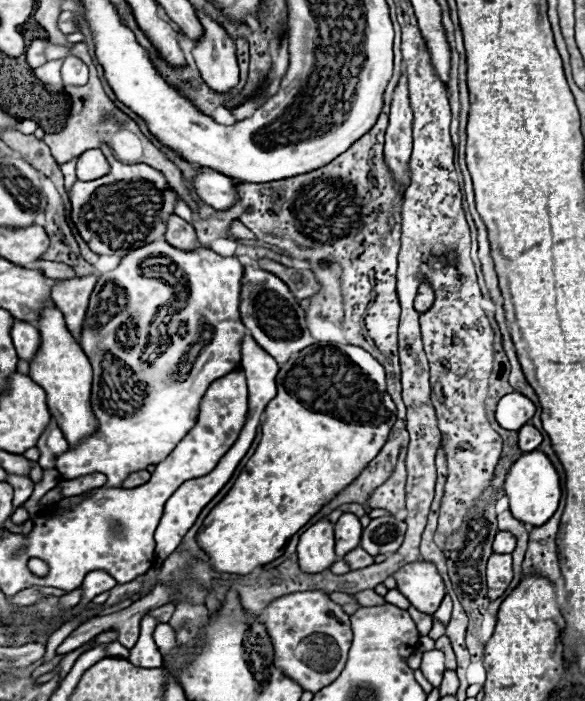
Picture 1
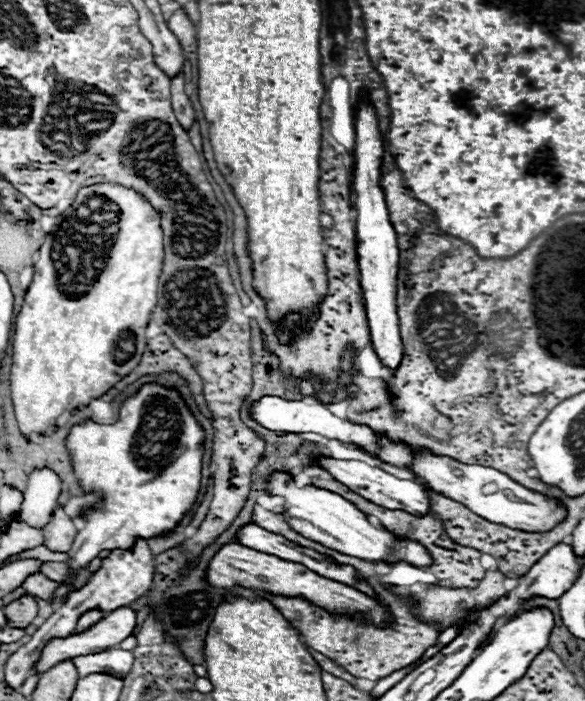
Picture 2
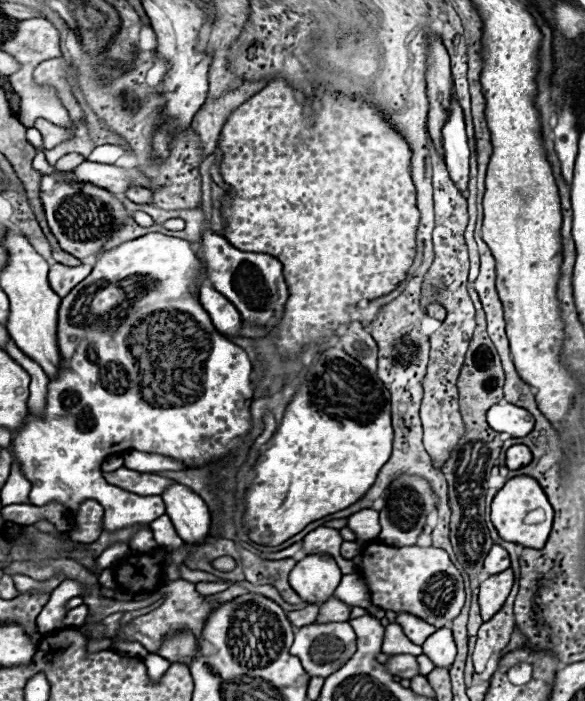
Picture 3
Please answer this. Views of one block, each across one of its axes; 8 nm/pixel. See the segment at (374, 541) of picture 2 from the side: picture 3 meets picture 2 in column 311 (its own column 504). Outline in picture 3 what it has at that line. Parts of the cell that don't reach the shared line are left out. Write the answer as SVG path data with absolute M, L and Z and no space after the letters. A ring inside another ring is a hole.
M514 476L514 478L510 478L504 484L504 488L498 490L498 494L494 496L494 502L492 502L492 524L498 530L498 534L508 542L522 544L526 548L542 548L544 546L544 540L548 538L550 528L552 528L552 516L554 516L554 512L552 512L552 506L548 502L544 490L530 476ZM536 508L546 510L546 520L538 522L538 524L524 524L526 514L530 510L536 510Z

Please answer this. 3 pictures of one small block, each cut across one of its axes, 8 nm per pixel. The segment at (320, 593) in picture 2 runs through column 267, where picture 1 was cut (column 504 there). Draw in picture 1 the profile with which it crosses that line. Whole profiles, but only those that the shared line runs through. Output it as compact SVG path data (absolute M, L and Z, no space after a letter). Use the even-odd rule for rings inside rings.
M492 554L488 560L486 580L488 580L490 600L500 598L512 580L512 556L510 554Z

